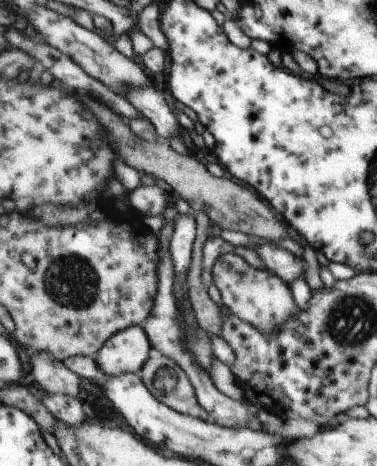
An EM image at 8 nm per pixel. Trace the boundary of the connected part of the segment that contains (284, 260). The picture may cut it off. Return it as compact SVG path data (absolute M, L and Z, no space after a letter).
M273 243L262 244L254 250L262 259L264 267L270 269L277 276L283 278L288 284L293 279L304 274L304 261L299 257L293 257L291 253L283 248L276 248Z

